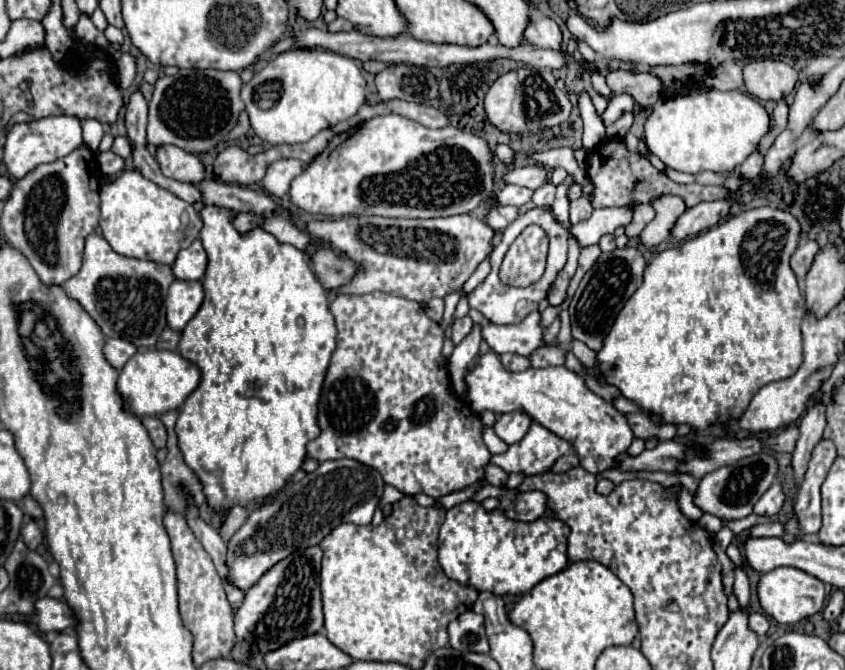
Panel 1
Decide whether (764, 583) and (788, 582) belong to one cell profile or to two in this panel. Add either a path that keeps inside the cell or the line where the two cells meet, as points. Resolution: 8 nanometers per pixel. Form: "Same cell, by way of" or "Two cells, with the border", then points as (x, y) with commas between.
Same cell, by way of (778, 587)

